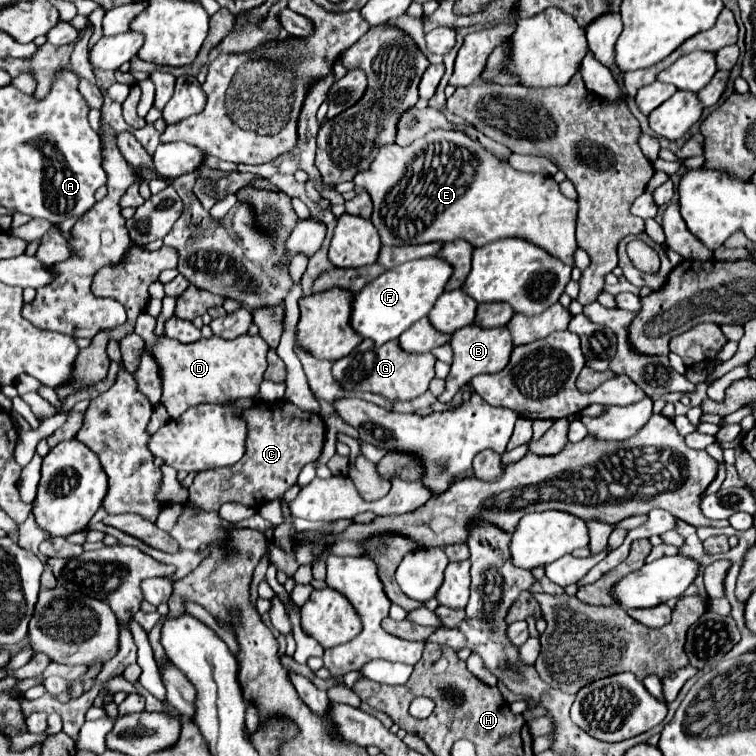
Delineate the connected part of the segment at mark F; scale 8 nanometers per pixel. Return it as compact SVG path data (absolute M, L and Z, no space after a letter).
M436 256L410 260L394 270L386 270L354 296L350 316L352 330L362 338L370 338L376 346L382 346L388 340L396 340L414 322L428 316L436 298L444 292L450 274L452 266Z

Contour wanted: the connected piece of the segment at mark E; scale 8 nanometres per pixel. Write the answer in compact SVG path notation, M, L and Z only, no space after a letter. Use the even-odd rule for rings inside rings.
M432 130L406 148L398 144L386 144L386 148L380 148L370 168L358 172L353 182L355 186L362 184L374 202L370 220L374 228L378 228L384 246L410 246L428 242L446 244L458 238L468 240L472 246L484 246L494 240L522 238L538 248L544 248L564 264L574 266L574 252L578 250L574 238L578 202L566 198L554 178L518 172L512 166L504 166L462 132Z

